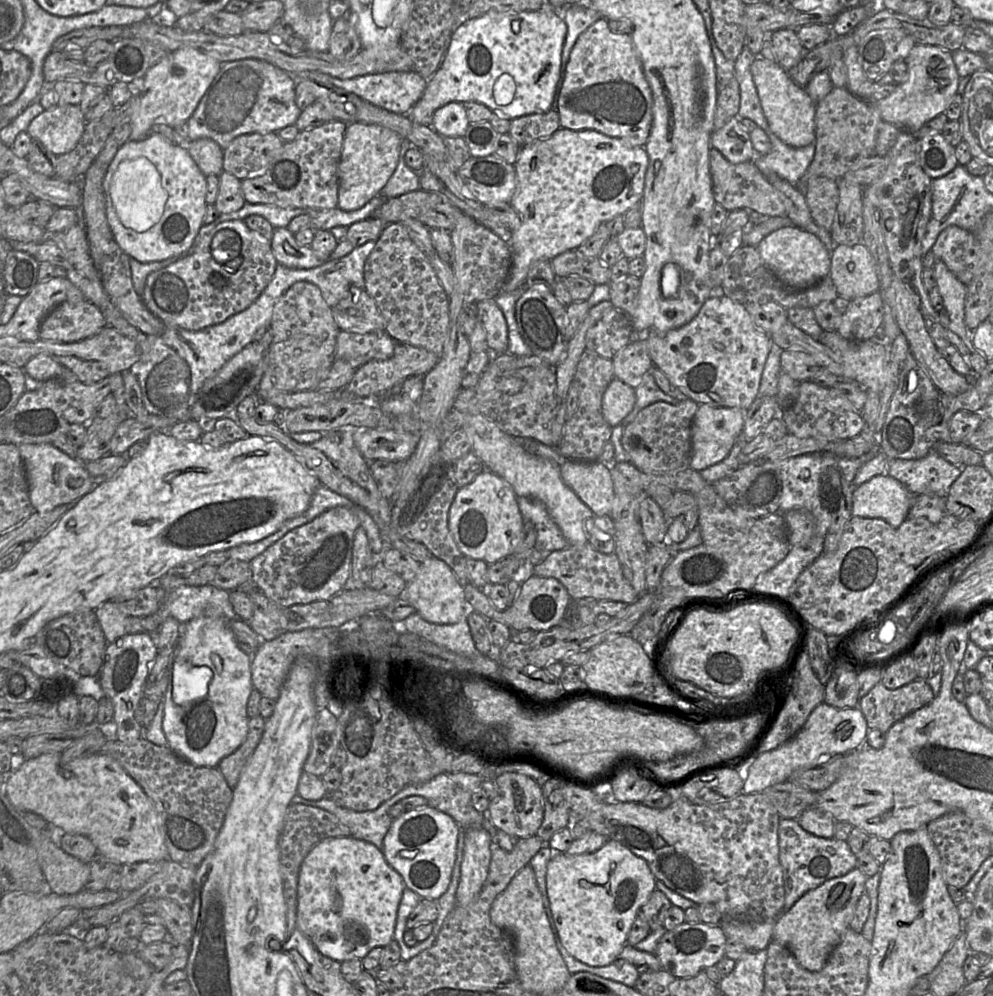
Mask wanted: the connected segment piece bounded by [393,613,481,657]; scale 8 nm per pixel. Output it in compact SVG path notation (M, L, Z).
M413 613L401 622L393 622L398 633L414 633L451 652L466 657L481 654L473 641L467 616L454 624L435 624Z

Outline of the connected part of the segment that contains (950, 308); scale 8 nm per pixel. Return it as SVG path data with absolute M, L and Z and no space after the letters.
M936 260L933 265L936 288L943 299L944 310L949 317L949 324L966 327L964 323L964 306L967 286L960 282L946 265Z

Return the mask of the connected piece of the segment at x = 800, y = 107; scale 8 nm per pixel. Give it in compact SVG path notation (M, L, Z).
M757 57L750 71L770 130L786 145L804 147L816 140L816 105L805 88L798 86L776 62Z

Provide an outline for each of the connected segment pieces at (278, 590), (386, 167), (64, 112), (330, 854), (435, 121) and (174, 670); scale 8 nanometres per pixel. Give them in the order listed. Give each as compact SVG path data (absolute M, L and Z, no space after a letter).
M331 508L311 522L296 527L250 563L252 581L280 608L328 601L347 588L352 548L359 521L350 508Z
M359 122L348 123L339 164L337 208L345 212L355 211L379 195L394 173L404 149L402 137L388 128Z
M55 105L37 115L27 133L58 156L72 150L80 139L86 120L79 105Z
M352 836L325 838L316 844L304 858L298 875L297 887L297 928L312 942L315 948L325 957L337 962L344 962L352 959L364 958L373 948L385 947L394 935L397 911L405 889L401 875L395 871L386 861L382 851L374 844L364 840L356 839Z
M450 102L434 112L430 126L442 137L463 138L469 124L464 105Z
M198 617L180 624L179 638L170 662L169 680L163 697L162 729L168 747L198 767L217 767L223 758L239 748L248 733L247 703L253 689L251 656L240 650L227 622L219 618Z

